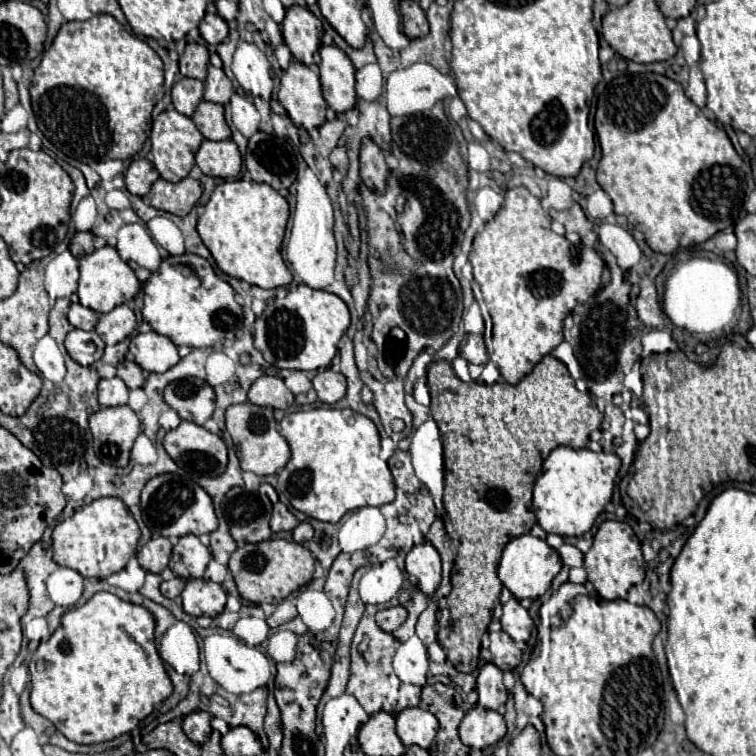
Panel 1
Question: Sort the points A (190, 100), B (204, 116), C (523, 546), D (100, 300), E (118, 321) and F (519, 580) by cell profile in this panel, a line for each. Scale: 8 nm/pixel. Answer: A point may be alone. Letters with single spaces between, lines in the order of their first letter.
A
B
C F
D
E

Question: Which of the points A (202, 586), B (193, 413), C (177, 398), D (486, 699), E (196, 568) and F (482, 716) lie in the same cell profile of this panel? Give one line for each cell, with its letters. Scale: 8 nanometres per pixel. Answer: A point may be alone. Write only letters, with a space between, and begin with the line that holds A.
A
B C
D
E
F

